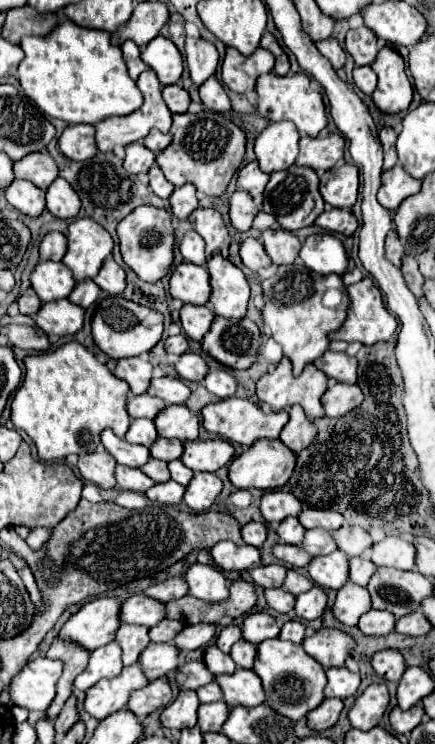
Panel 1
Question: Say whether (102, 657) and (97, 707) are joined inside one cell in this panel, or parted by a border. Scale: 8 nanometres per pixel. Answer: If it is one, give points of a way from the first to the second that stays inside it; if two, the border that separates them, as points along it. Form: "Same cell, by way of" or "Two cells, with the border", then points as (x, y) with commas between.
Two cells, with the border (85, 691), (91, 688), (91, 686), (95, 686), (101, 680), (118, 676), (124, 667)

